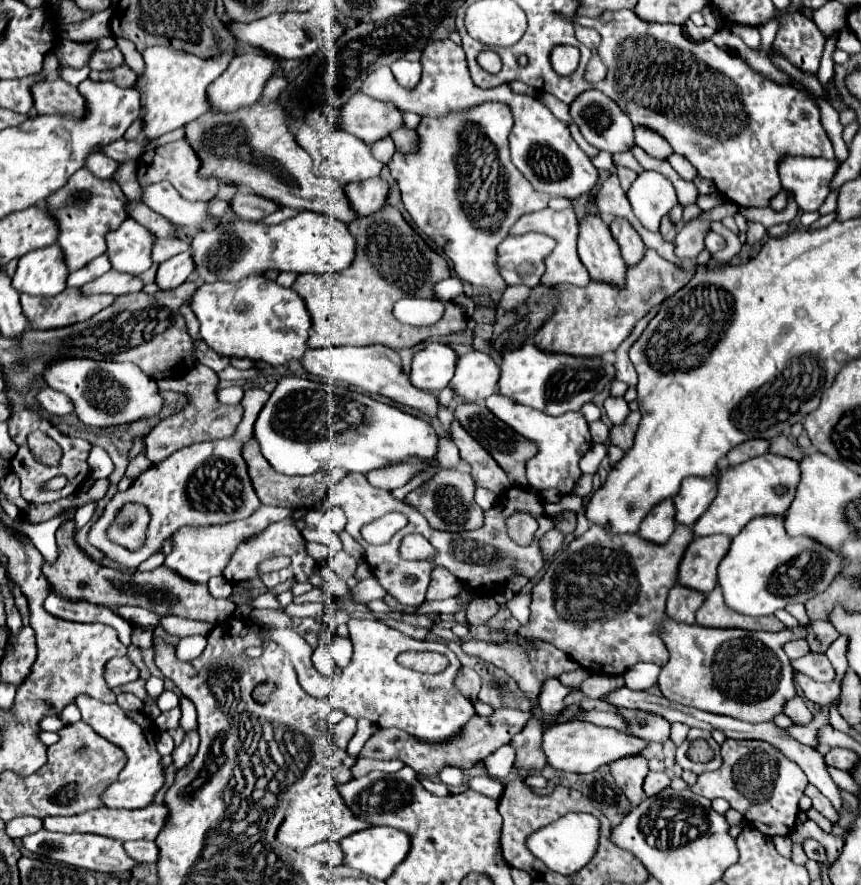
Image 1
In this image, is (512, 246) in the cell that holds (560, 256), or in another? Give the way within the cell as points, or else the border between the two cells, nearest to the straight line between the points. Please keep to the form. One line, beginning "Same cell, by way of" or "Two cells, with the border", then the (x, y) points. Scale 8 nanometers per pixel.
Two cells, with the border (510, 235), (539, 232), (555, 239), (556, 246), (549, 257), (545, 259), (546, 270), (542, 276), (541, 284)

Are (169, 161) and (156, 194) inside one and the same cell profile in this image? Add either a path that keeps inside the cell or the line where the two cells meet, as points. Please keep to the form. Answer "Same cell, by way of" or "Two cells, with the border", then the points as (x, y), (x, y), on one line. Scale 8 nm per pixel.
Two cells, with the border (142, 188), (166, 180), (175, 187), (183, 199), (192, 202), (210, 202)

